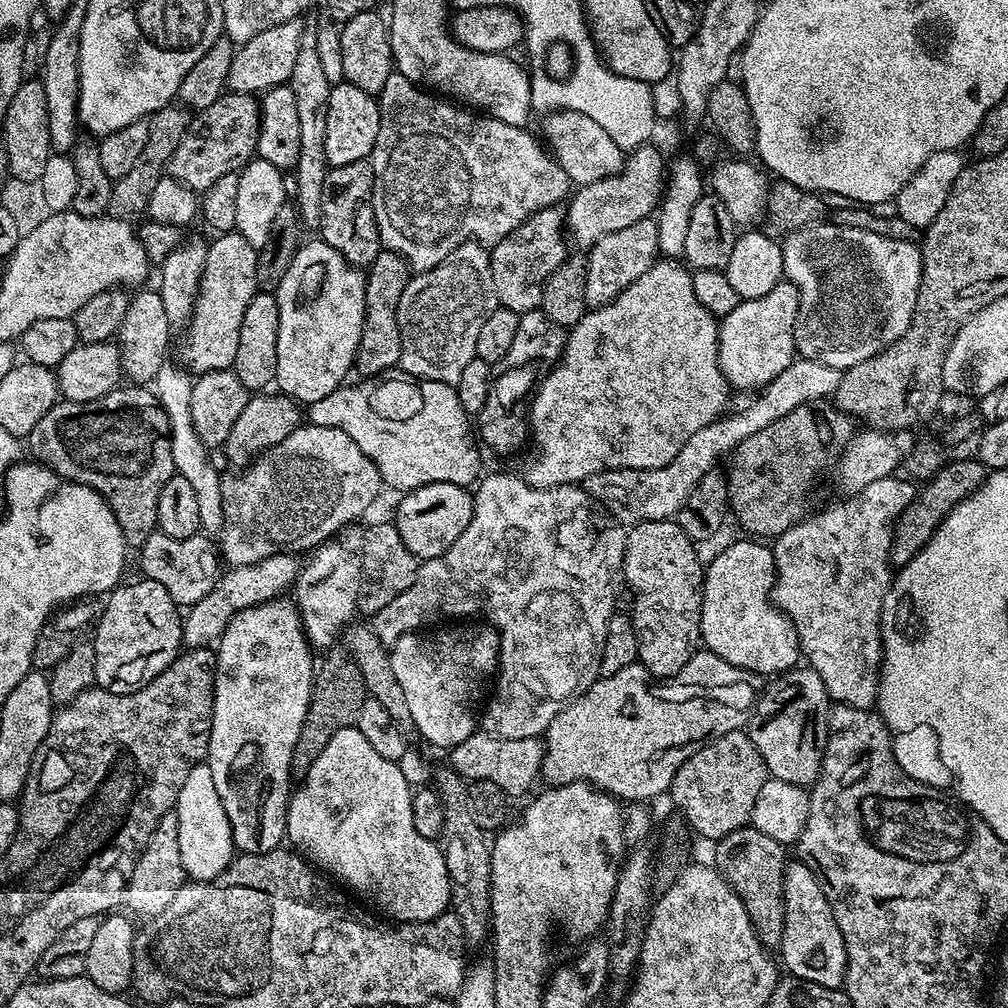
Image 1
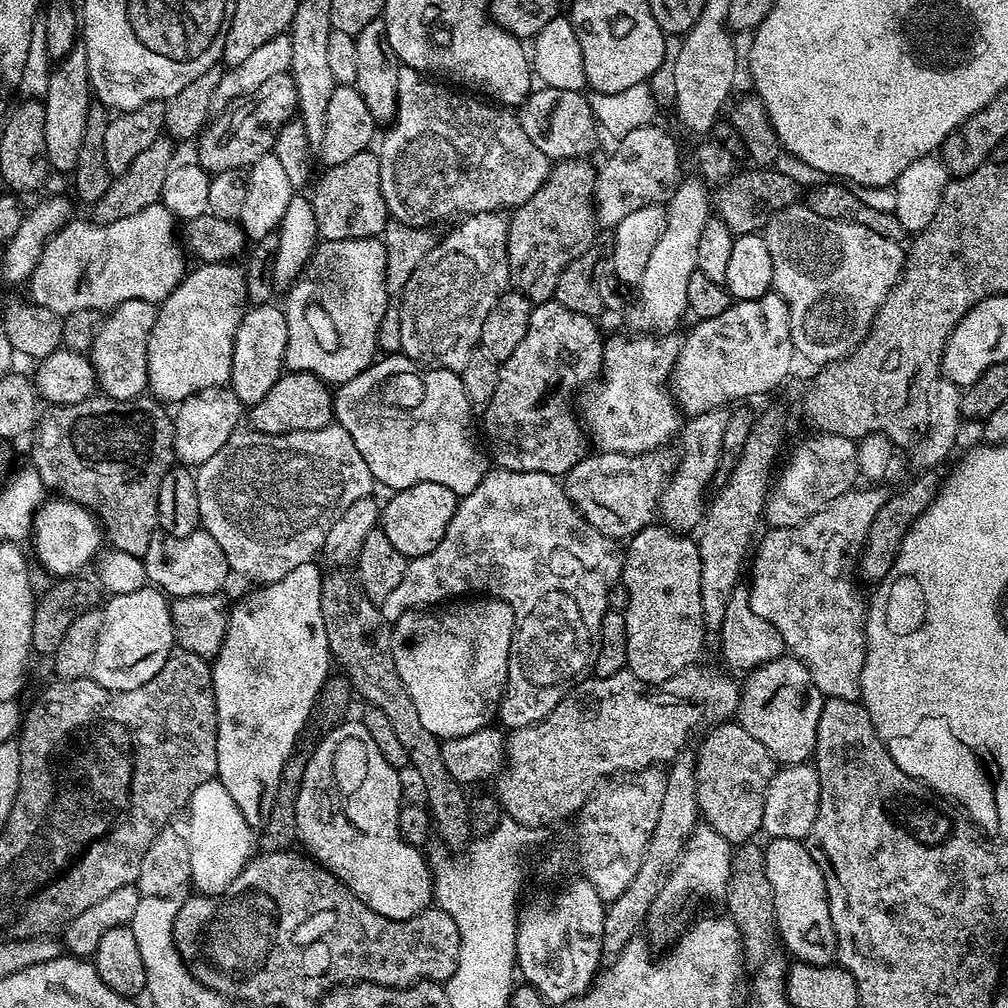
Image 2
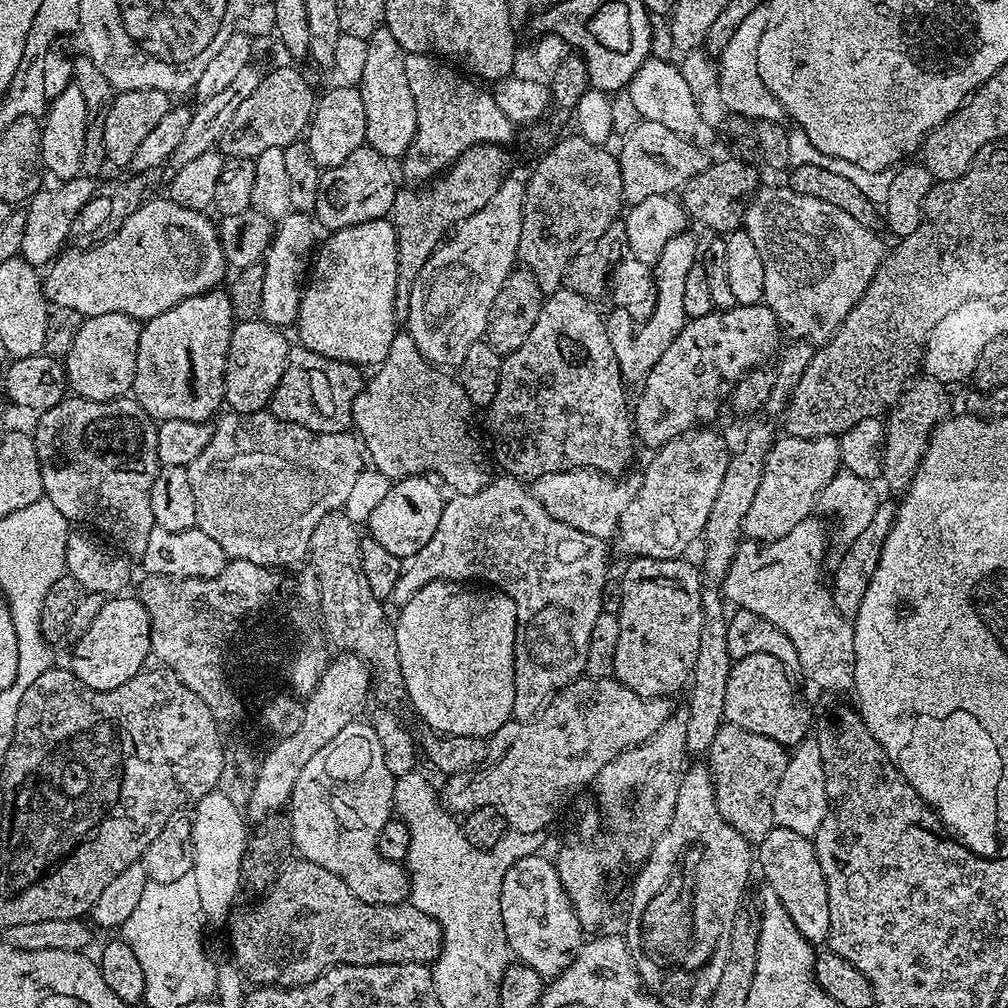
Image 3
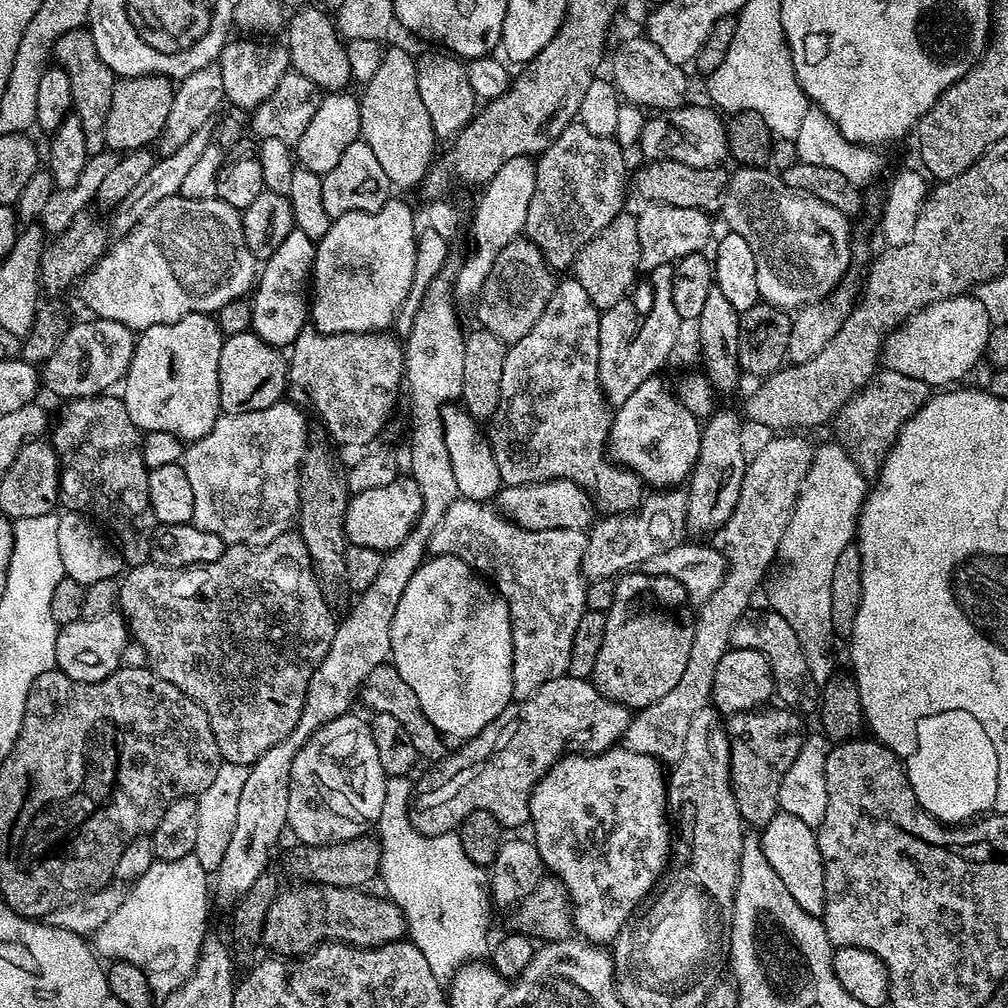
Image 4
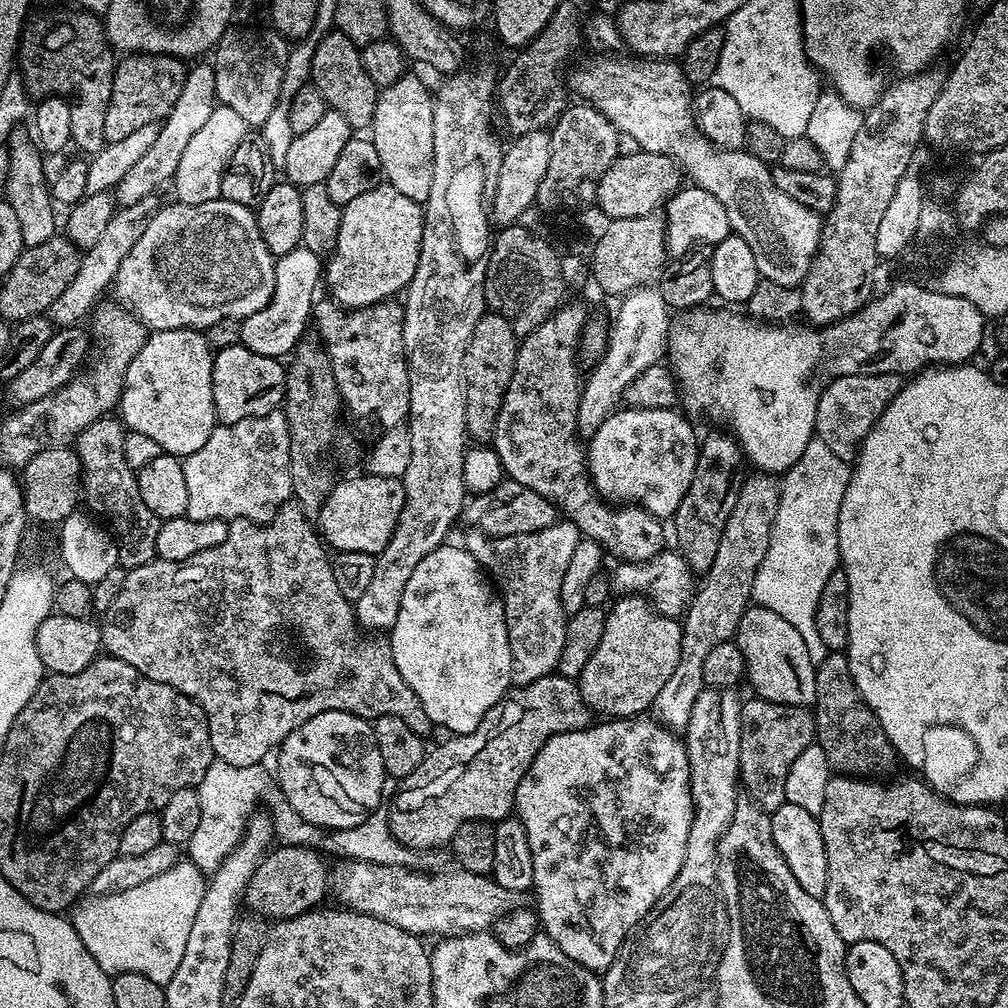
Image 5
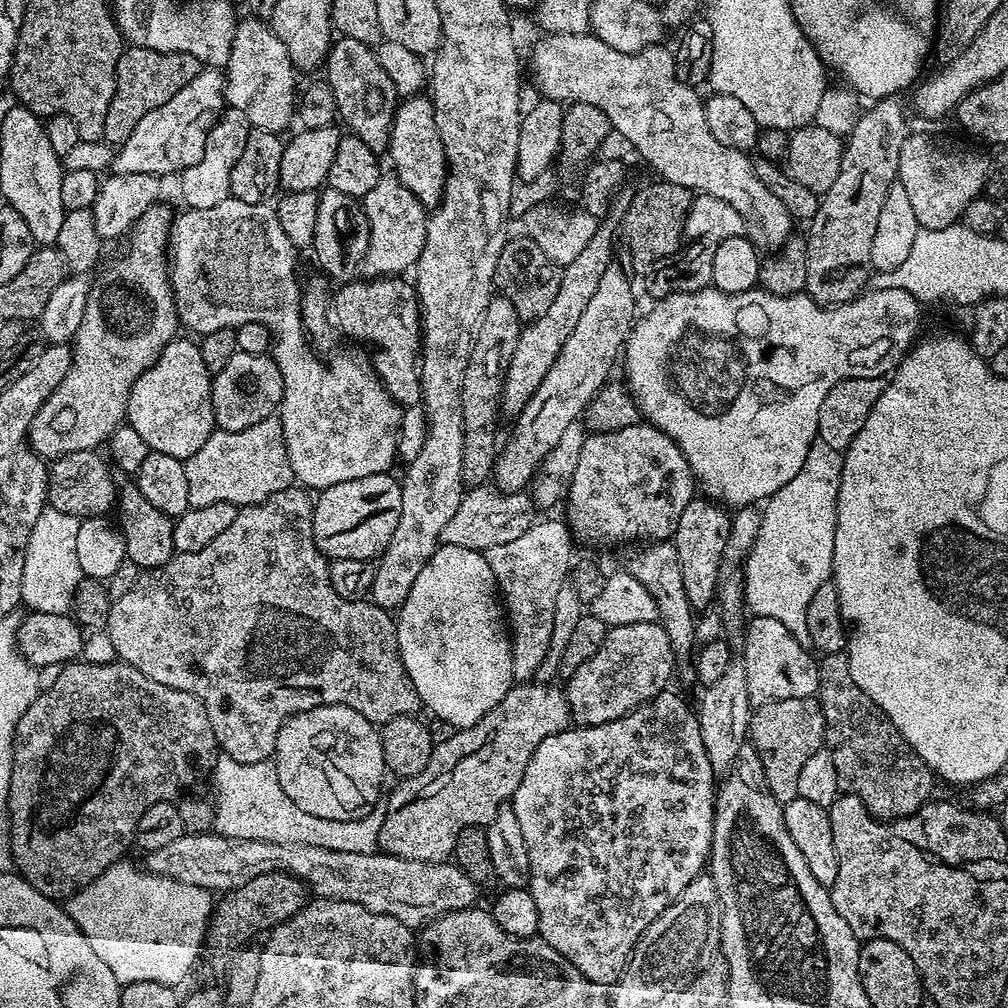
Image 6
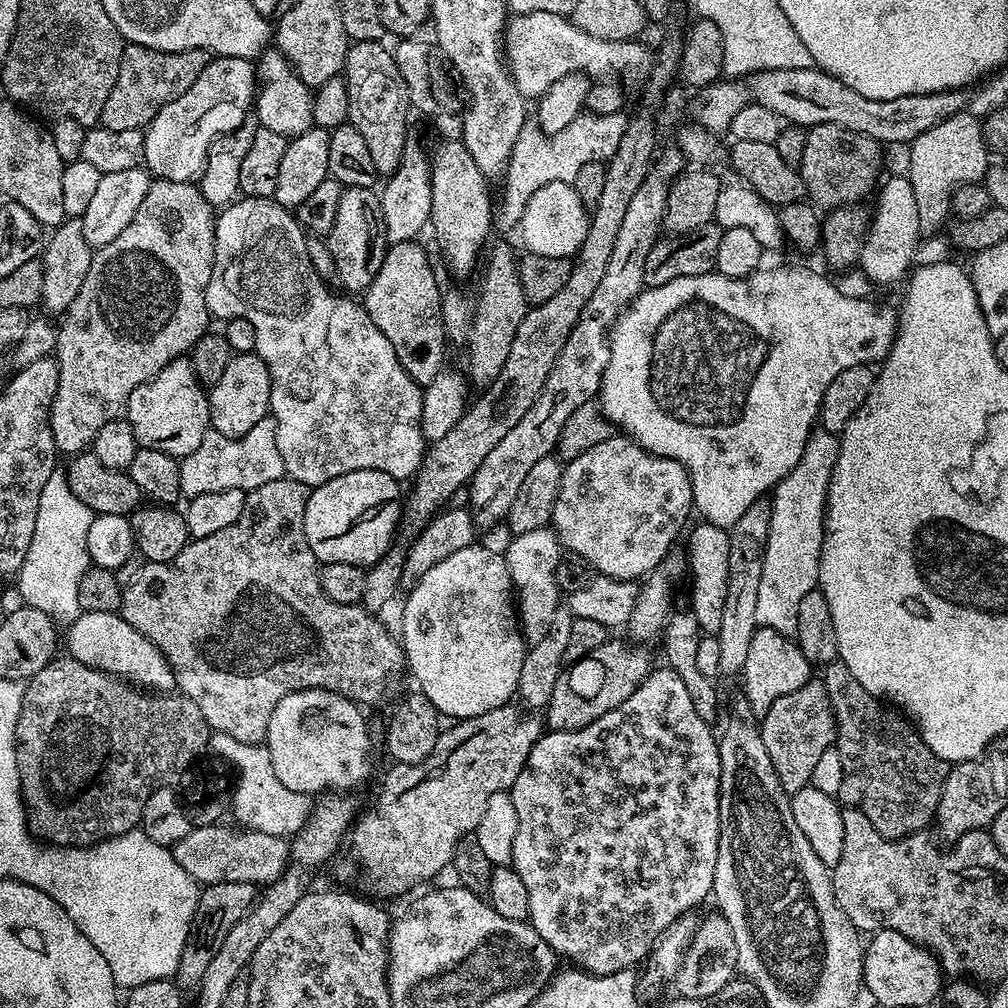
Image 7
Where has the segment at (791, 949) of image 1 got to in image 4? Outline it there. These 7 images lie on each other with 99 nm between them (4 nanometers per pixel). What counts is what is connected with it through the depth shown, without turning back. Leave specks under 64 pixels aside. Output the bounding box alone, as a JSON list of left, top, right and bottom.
[759,811,826,917]

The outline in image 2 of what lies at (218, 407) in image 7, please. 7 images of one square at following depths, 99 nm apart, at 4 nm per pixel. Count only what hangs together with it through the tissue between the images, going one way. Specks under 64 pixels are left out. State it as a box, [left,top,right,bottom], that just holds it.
[230,303,287,406]

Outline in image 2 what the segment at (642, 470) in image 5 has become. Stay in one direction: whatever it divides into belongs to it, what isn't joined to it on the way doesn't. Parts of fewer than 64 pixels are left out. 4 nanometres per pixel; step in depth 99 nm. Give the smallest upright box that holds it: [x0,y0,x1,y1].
[670,290,794,416]

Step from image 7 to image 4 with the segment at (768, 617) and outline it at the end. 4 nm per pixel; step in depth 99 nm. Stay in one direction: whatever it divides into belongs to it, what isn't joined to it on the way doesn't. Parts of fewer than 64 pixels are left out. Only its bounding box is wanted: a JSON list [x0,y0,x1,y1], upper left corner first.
[767,442,870,688]

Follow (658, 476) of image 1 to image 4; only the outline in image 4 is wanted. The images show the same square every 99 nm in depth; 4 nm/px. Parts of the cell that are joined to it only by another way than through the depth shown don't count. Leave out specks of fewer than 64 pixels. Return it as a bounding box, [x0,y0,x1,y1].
[494,480,594,530]

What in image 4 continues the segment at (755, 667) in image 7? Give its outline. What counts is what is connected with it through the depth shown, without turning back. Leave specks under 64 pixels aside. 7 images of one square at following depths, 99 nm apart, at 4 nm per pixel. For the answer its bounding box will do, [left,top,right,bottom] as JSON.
[731,610,818,714]

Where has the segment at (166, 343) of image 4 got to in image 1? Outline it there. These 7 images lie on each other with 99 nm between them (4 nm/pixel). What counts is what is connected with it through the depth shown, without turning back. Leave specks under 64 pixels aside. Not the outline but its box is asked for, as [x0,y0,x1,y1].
[180,231,258,373]

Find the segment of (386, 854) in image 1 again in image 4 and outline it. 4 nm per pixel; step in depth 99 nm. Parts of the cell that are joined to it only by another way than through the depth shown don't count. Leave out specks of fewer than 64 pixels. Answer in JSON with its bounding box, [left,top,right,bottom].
[287,714,388,845]

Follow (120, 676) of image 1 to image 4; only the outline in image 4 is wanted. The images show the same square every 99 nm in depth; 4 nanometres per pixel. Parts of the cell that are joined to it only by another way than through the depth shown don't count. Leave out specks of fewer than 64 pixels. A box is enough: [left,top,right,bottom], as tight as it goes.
[56,610,130,682]

